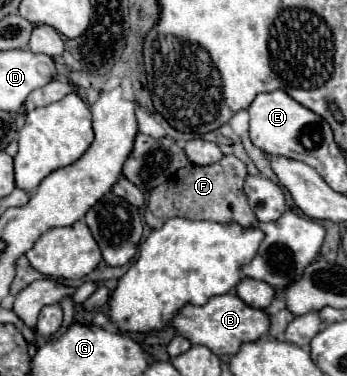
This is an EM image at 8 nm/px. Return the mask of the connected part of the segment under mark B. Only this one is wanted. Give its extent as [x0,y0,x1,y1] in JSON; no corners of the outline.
[171,294,269,358]

